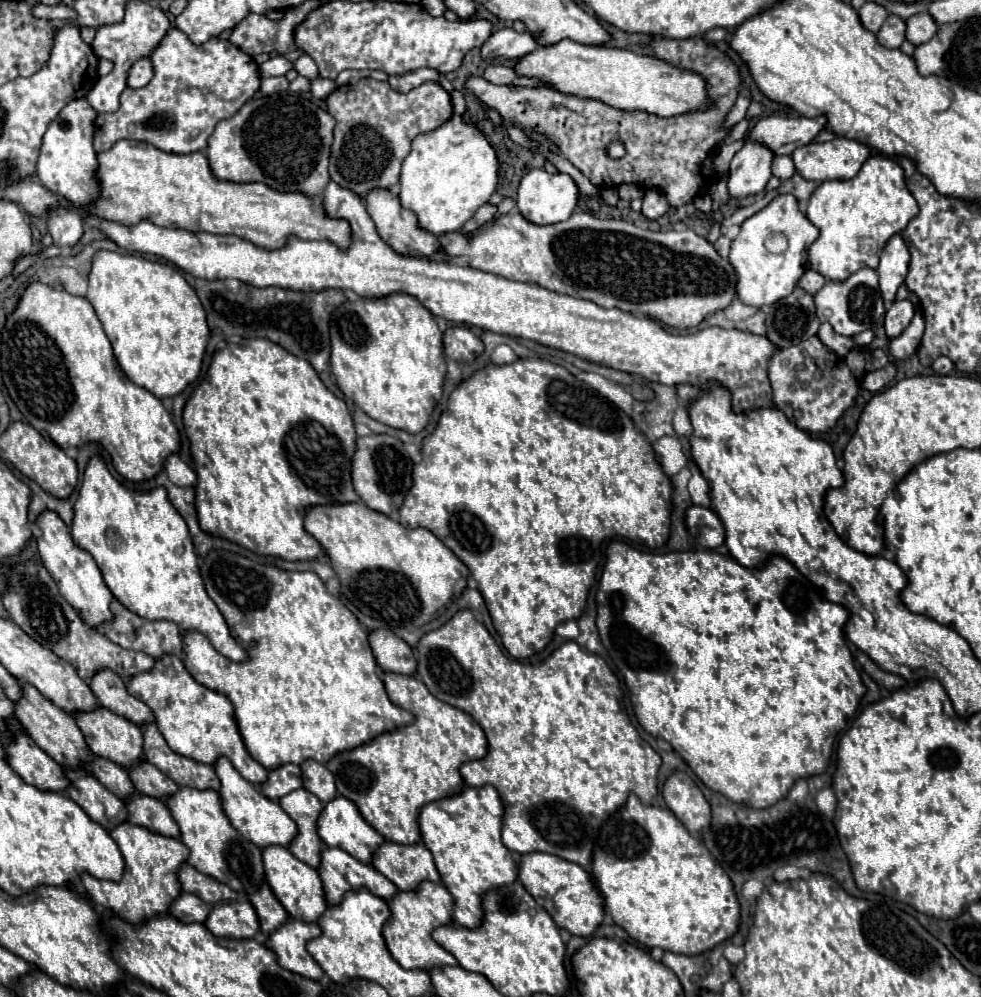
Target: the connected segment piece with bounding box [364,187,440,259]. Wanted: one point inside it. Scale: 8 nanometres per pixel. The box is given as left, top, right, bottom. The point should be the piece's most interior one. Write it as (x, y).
(397, 226)

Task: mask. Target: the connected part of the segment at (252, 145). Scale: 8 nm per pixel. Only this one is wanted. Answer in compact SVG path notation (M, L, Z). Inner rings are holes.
M276 93L250 99L234 117L224 119L218 123L214 133L208 139L208 161L212 173L222 181L234 183L250 183L260 181L278 191L302 191L312 199L320 201L330 181L328 175L328 157L330 157L330 143L334 141L334 117L320 109L314 101L298 95L298 93Z

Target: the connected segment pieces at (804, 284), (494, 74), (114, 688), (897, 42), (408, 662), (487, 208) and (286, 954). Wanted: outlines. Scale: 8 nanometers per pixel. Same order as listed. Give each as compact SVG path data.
M808 269L802 277L800 277L800 281L798 281L798 285L804 289L804 291L808 291L810 295L814 295L816 291L820 291L822 289L822 285L824 285L824 275L820 275L818 271L814 271L814 269Z
M490 65L486 71L484 71L484 79L490 81L490 83L496 83L496 85L524 85L524 87L530 87L530 85L540 85L538 79L528 79L528 77L520 77L516 75L510 67L502 67L502 65Z
M110 669L96 671L90 679L90 689L94 691L94 697L98 699L100 705L126 717L128 721L132 721L136 725L154 721L146 703L128 695L124 681L114 671L110 671Z
M888 15L888 19L878 31L878 43L888 49L894 49L900 47L904 39L906 39L906 21L898 15Z
M390 629L368 631L368 643L370 643L372 653L376 657L376 663L382 671L414 675L416 659L412 655L410 645L406 645Z
M486 203L486 205L482 205L476 213L474 213L474 217L462 227L462 231L464 233L468 233L468 231L474 231L474 229L478 229L480 225L484 225L484 223L488 223L488 221L492 221L494 219L494 215L496 215L496 205L492 205L492 203Z
M288 917L274 933L270 933L264 945L276 953L280 967L318 981L322 979L324 973L306 951L306 941L318 935L320 935L320 927L316 923L306 923Z

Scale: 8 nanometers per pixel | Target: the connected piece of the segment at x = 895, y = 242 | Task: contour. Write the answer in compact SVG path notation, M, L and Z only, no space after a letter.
M892 235L886 247L880 253L880 265L876 267L876 273L880 277L880 291L886 301L894 301L896 289L904 283L904 277L908 273L910 253L900 235Z

